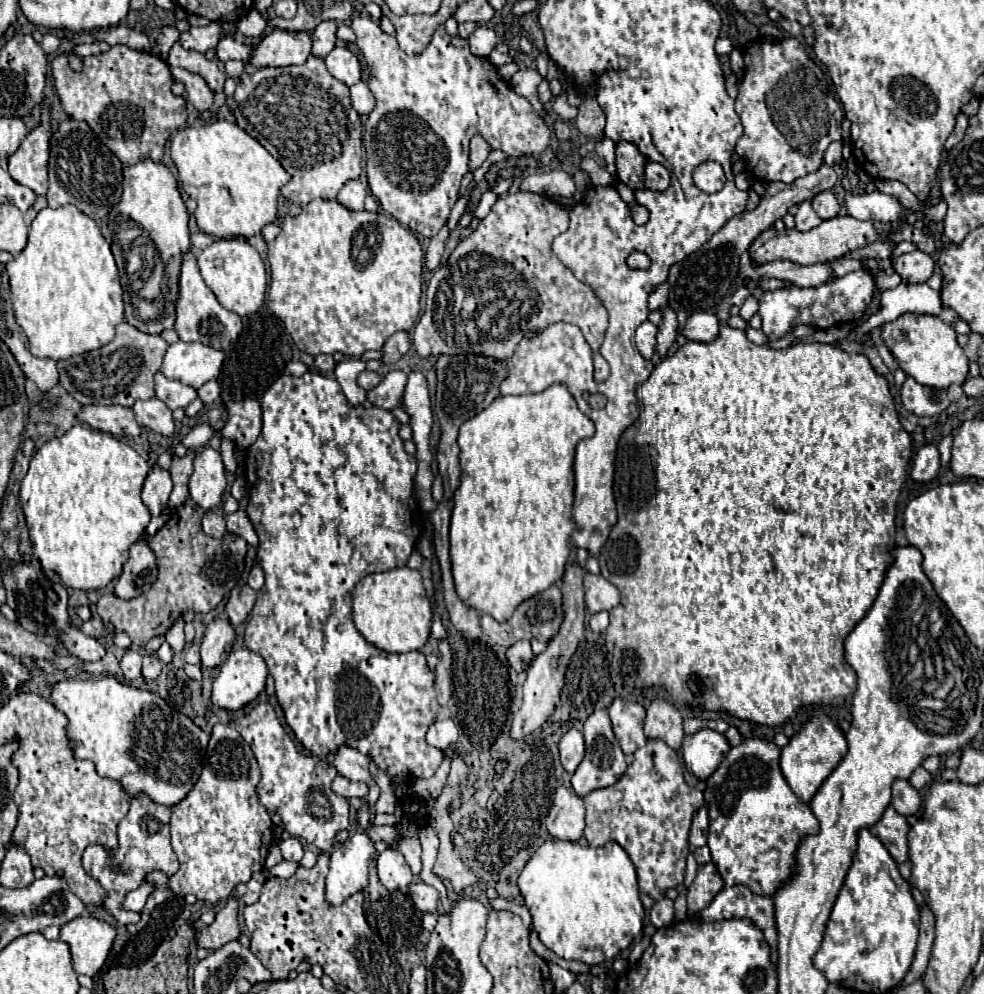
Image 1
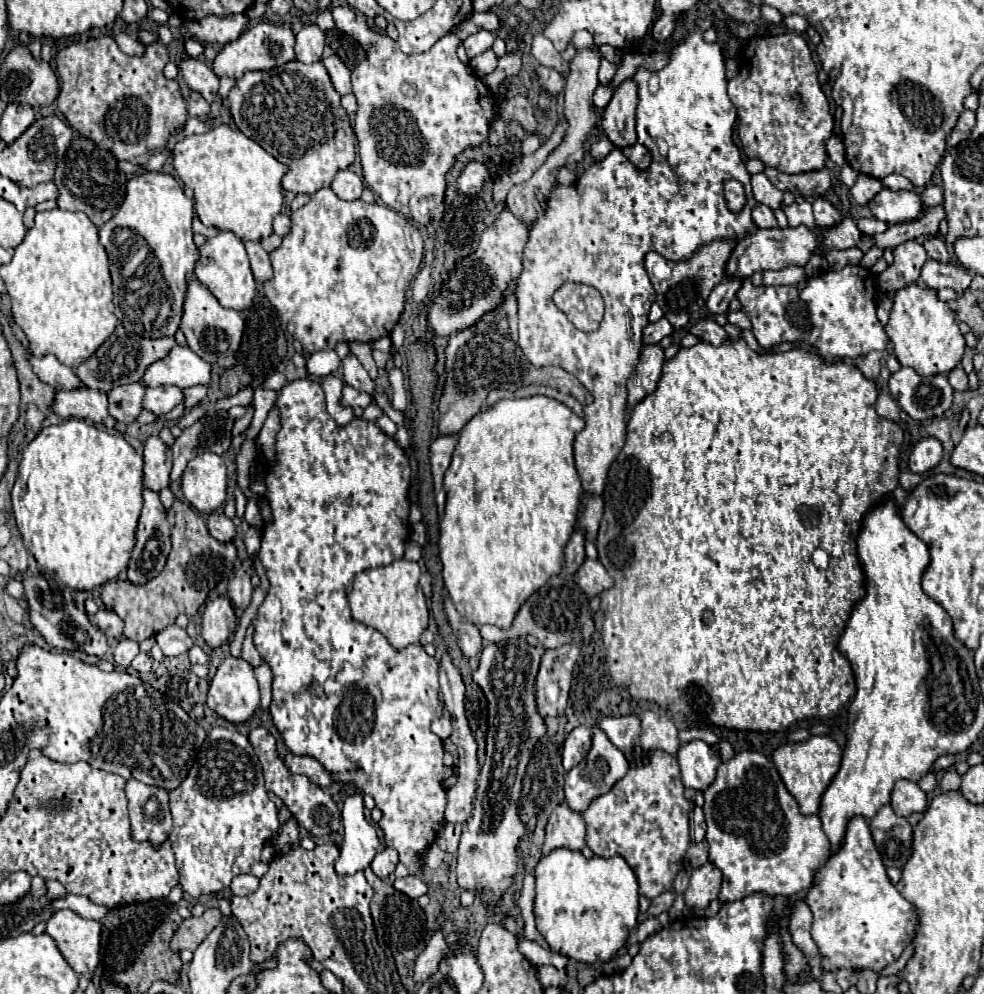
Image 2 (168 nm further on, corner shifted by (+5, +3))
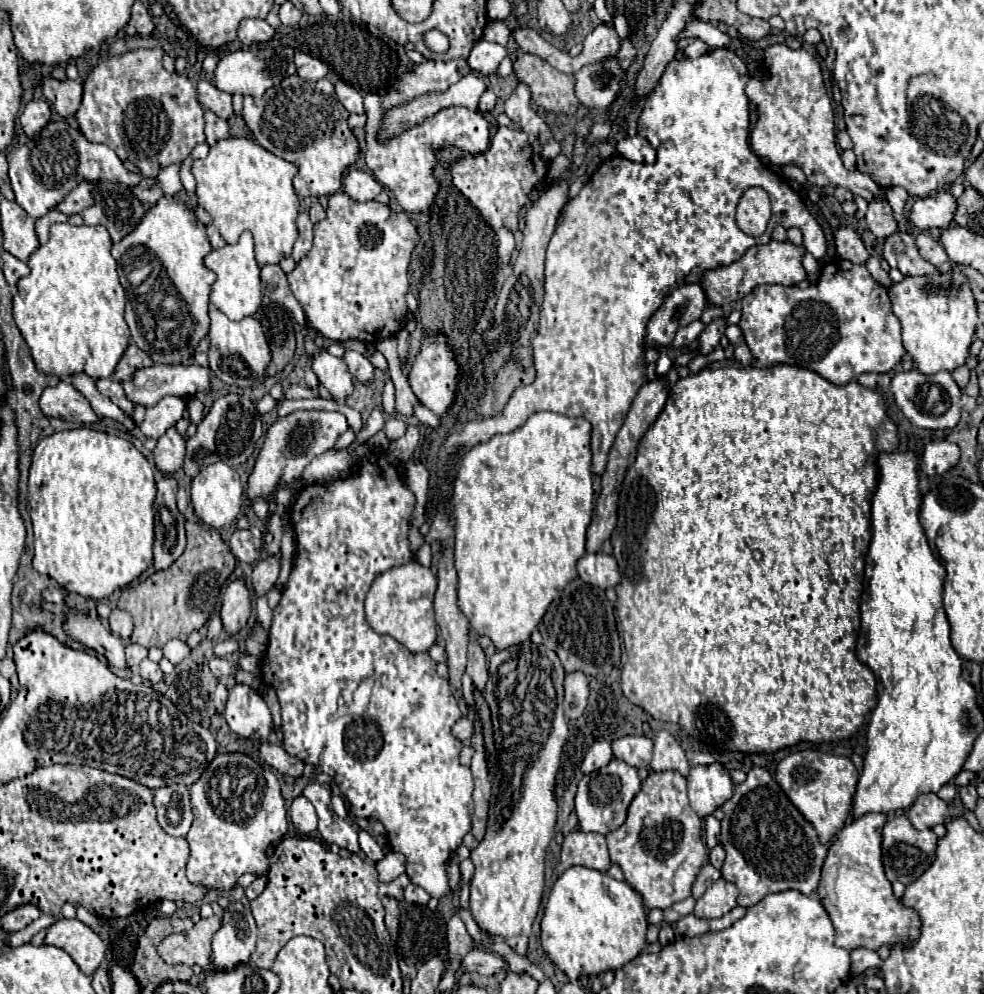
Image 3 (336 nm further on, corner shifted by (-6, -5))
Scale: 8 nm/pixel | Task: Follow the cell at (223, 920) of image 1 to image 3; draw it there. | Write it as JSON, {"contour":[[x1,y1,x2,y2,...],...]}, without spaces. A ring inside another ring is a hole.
{"contour":[[210,916,202,918,194,924,190,932,172,934,164,938,158,946,158,954,168,964,188,964,188,966,202,966,204,970,210,966,210,940,220,928,220,918]]}

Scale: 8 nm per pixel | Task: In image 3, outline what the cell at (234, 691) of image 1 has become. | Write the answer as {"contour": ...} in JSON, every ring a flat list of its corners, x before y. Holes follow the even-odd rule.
{"contour":[[234,684,228,690,224,718,230,730,242,738,266,740,272,730,270,710,264,698,246,684]]}

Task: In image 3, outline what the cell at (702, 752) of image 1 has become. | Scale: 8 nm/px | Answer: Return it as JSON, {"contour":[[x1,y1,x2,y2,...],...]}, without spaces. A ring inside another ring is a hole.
{"contour":[[718,762,710,766,692,766,686,780,690,806,702,818,710,816,716,808,720,808,734,790,734,782,728,770]]}

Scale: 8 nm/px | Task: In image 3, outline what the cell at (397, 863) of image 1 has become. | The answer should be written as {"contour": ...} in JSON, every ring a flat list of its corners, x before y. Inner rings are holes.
{"contour":[[390,852,376,864,376,868,378,868,378,878,382,882,392,882,400,874,406,872,406,858,404,858,404,854]]}

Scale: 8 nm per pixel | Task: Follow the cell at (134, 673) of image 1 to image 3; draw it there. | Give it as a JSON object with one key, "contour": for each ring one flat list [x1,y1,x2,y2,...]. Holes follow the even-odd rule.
{"contour":[[138,644,126,646,126,662,130,668,136,668,146,656,148,656,148,650,144,646,138,646]]}

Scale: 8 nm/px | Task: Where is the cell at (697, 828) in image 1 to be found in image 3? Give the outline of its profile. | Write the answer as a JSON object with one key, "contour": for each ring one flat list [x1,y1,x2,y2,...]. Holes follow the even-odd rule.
{"contour":[[714,816,706,818,706,844,708,848,714,848,718,844,718,836,720,836,720,822]]}

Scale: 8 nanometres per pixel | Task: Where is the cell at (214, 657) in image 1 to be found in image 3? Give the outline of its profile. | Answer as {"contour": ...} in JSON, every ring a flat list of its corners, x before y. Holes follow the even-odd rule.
{"contour":[[244,580,230,582,220,608,224,632,230,636,236,636,246,626,250,612,252,612,252,604,250,604,248,584]]}

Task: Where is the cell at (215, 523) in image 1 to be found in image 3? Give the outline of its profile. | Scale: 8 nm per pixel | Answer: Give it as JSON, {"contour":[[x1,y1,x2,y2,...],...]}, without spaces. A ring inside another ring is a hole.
{"contour":[[234,530,230,536,230,550,240,562,254,564,260,558,260,546,256,546,256,538,250,530]]}

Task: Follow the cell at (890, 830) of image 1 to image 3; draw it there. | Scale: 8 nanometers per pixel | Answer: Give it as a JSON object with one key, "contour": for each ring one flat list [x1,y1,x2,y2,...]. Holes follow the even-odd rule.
{"contour":[[890,816,882,830,882,860,890,882,900,880,902,884,914,882,934,862,938,836,932,830,916,830,906,816]]}

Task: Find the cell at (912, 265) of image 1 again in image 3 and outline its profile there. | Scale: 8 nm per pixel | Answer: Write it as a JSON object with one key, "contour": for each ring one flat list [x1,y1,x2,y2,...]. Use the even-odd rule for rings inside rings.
{"contour":[[918,234,918,236,916,236,916,246,920,248,920,256,922,256,926,262,934,264,936,268,942,268,942,266,948,262,946,250,944,250,934,238,930,238,928,234]]}

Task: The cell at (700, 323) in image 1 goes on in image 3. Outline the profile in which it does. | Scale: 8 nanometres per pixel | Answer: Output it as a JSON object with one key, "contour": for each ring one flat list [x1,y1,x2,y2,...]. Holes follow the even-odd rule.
{"contour":[[742,344,742,346,736,346,734,348,734,358,738,360,738,364,742,366,742,368,746,368,754,358,752,358,752,352,748,350,748,346,746,344]]}

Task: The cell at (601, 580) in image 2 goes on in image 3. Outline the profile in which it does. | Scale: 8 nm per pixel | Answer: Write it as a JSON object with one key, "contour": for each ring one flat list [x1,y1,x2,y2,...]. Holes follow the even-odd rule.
{"contour":[[586,554,584,558,578,560,576,564,578,568,578,576,592,584,592,586,600,586,602,590,606,588,614,588,620,584,620,572,618,572,618,564,612,556,606,554]]}

